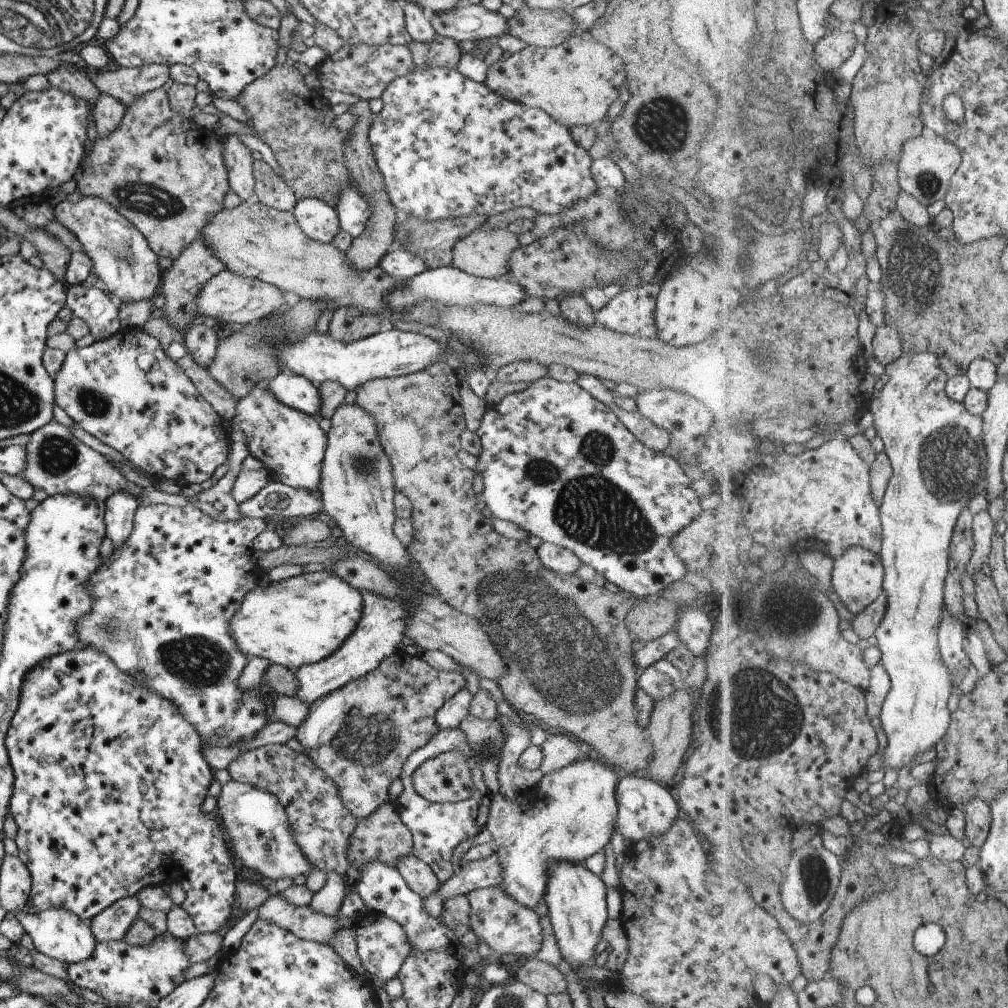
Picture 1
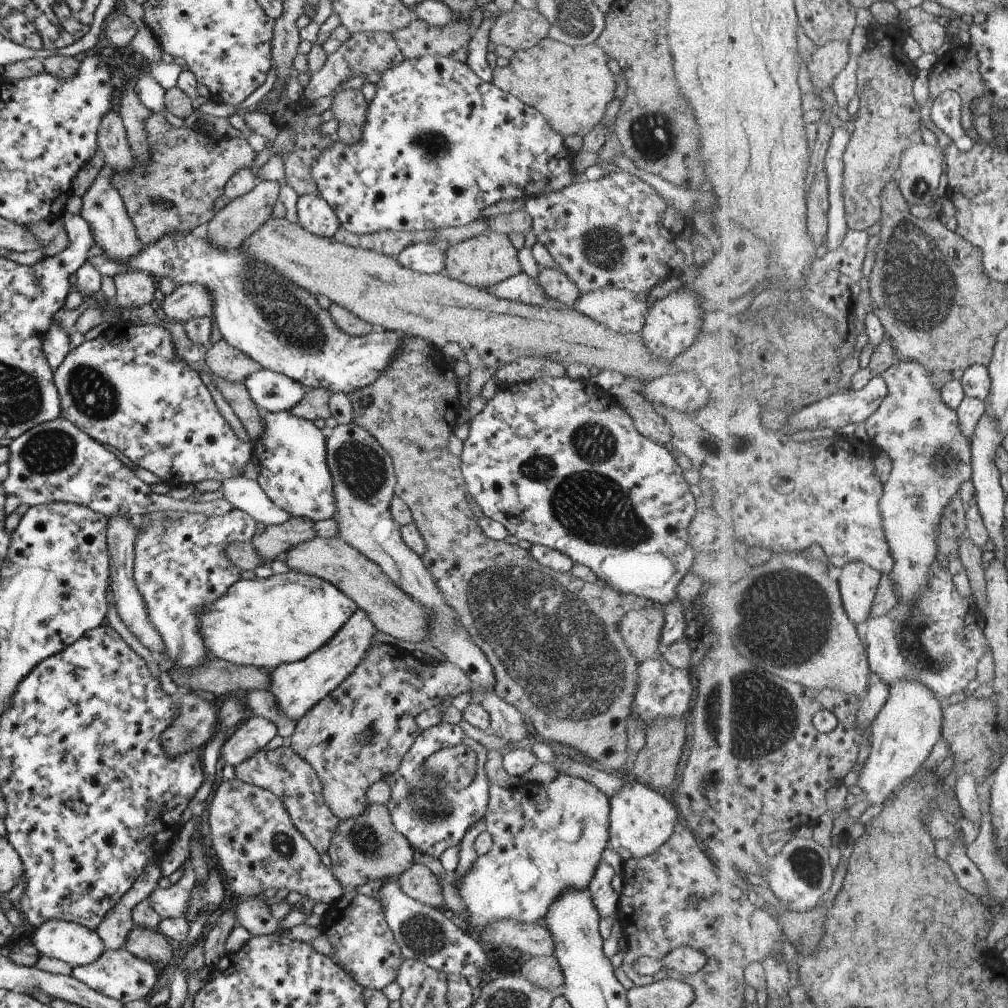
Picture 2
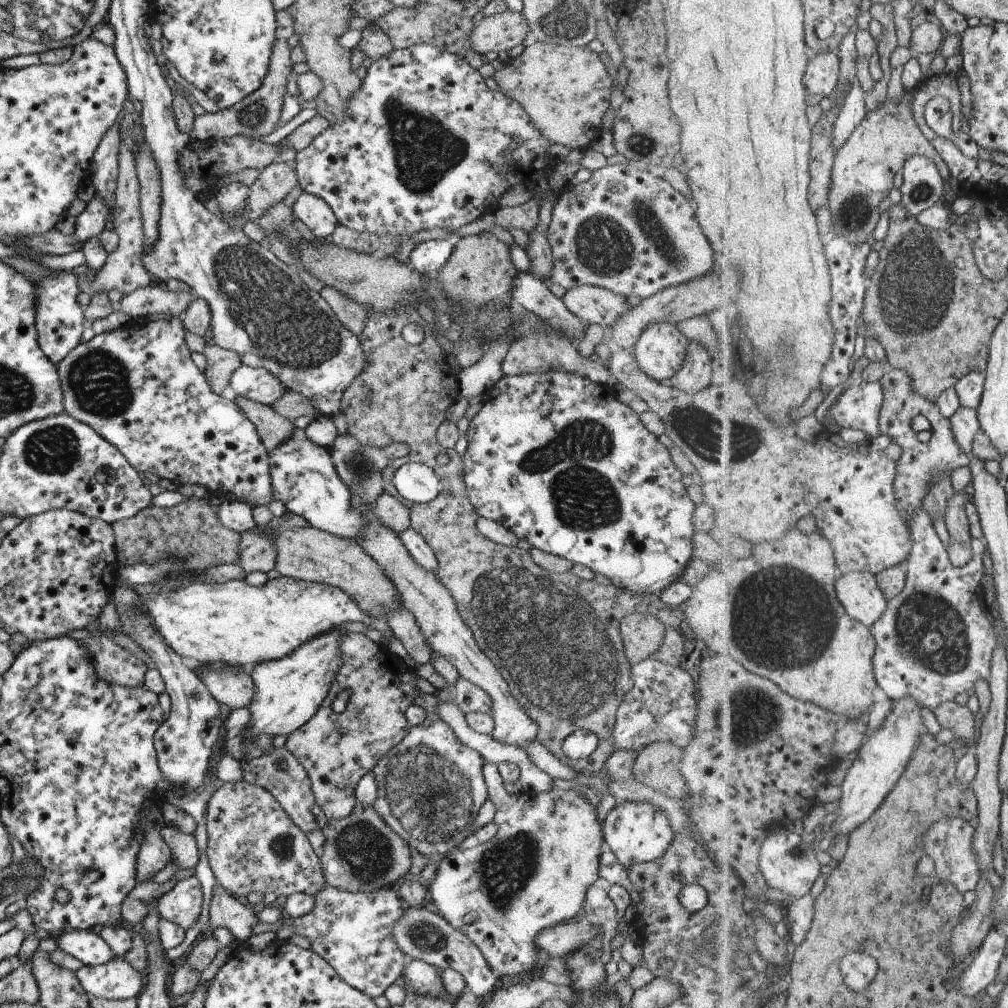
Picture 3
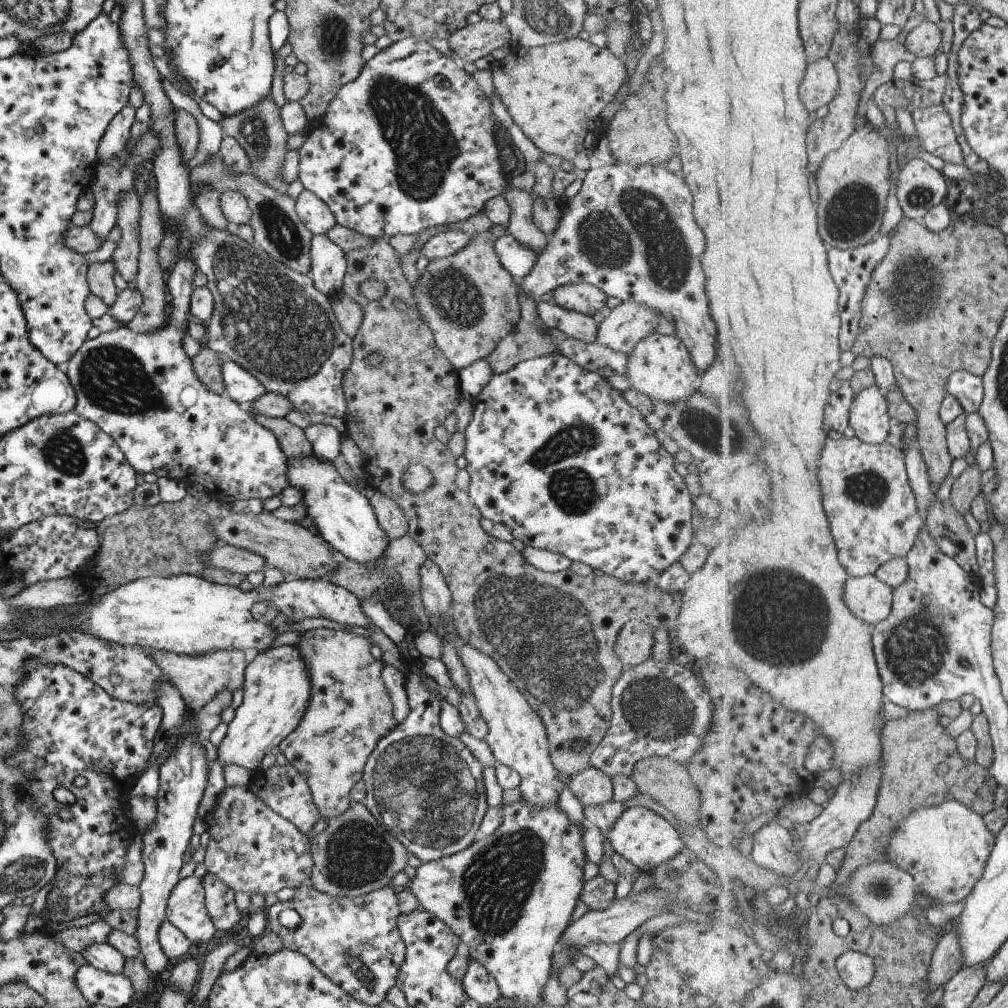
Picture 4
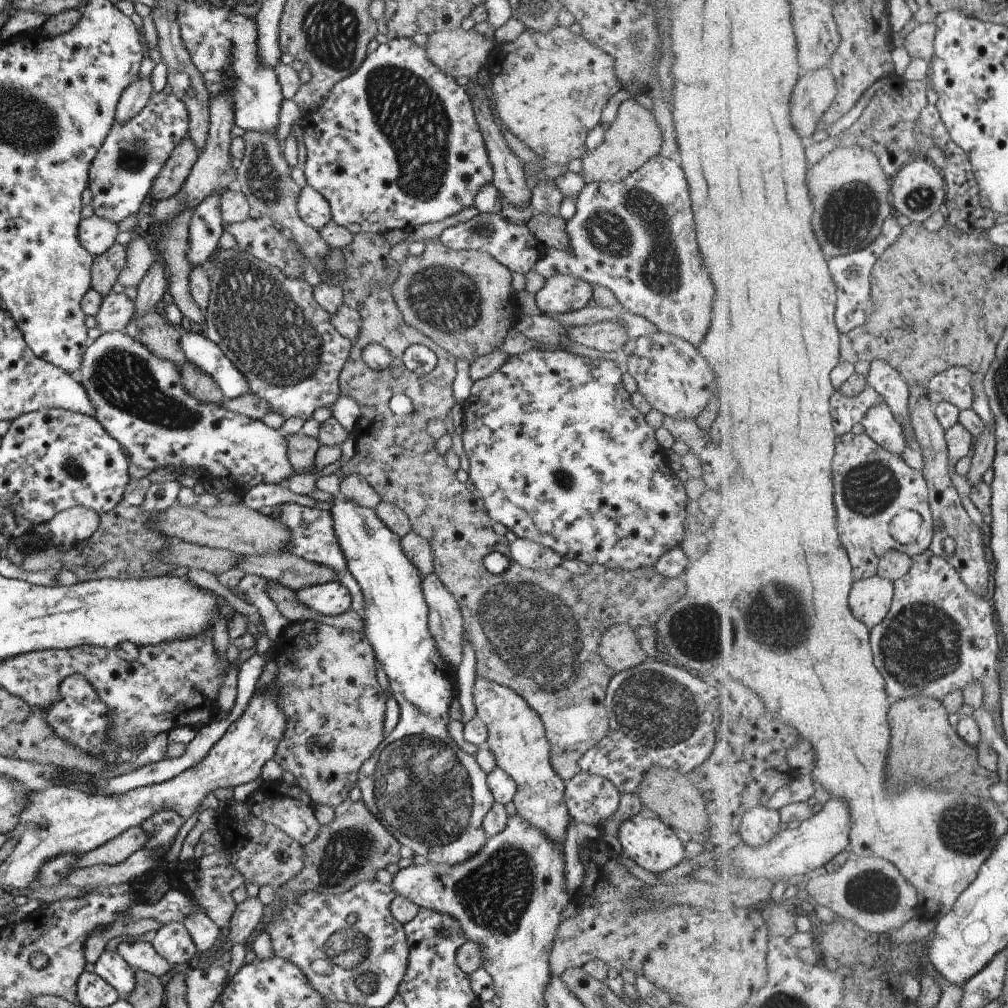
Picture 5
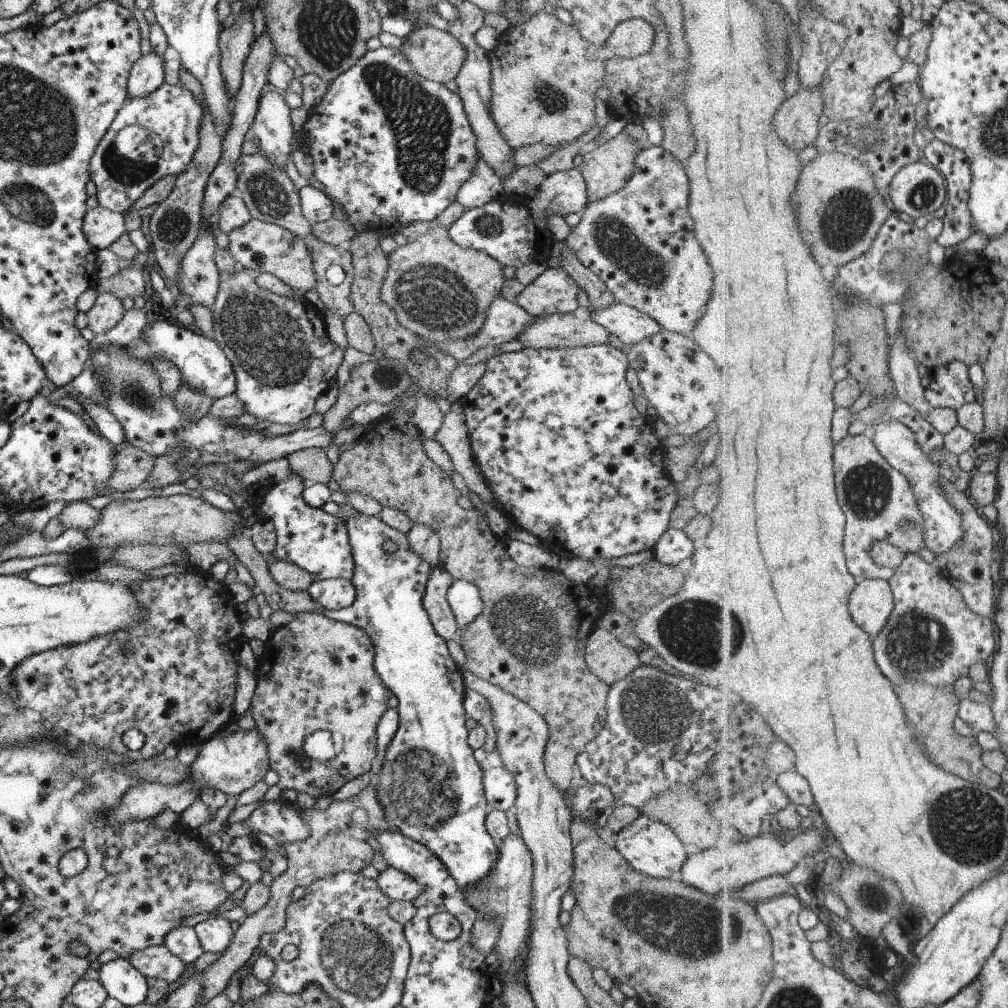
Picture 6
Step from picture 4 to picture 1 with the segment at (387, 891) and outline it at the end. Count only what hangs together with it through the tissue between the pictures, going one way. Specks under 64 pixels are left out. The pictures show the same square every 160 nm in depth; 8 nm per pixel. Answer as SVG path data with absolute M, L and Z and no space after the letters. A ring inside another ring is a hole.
M360 913L351 926L355 932L356 952L365 971L381 980L392 979L413 949L406 939L405 931L398 922L379 914Z

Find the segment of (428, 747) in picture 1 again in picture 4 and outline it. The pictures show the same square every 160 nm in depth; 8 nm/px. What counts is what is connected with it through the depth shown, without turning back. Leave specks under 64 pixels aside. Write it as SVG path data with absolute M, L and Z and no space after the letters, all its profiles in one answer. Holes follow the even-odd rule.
M406 657L404 660L407 661L407 670L403 690L409 714L375 744L365 762L362 779L351 788L349 797L350 801L362 803L377 824L385 828L406 852L417 857L421 863L427 863L456 854L473 844L488 807L481 778L482 765L456 737L446 736L441 731L438 724L441 704L439 698L423 684L425 672L418 664L419 657L413 662Z

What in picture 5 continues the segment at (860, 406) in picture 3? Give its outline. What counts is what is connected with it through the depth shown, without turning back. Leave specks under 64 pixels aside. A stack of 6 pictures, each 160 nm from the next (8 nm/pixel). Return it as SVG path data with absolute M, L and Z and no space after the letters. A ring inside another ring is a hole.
M886 403L871 407L863 418L862 426L864 433L871 436L887 451L901 455L909 446L902 425L896 420L892 409Z

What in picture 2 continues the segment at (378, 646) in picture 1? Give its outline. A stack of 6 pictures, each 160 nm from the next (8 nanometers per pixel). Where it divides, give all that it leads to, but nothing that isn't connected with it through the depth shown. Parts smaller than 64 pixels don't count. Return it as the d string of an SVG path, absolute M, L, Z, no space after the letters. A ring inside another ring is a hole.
M358 608L343 623L343 626L315 652L311 652L303 660L280 664L269 671L267 691L273 694L277 712L281 712L281 716L287 716L289 720L297 722L319 700L335 690L345 680L345 676L353 672L353 668L359 664L359 660L365 656L365 652L368 652L375 632L377 630L373 628L373 624L365 616L365 612Z

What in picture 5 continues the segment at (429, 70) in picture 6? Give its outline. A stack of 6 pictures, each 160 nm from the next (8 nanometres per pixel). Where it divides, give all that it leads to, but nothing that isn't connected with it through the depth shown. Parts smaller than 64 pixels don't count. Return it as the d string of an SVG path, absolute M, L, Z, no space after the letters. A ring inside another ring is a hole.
M458 28L427 34L427 40L425 44L423 44L423 48L425 49L427 60L429 60L433 66L437 66L445 75L451 76L453 79L466 76L472 81L478 71L485 67L487 56L489 52L493 50L495 44L494 37L487 38L487 36L473 32L472 29L465 32L465 30Z

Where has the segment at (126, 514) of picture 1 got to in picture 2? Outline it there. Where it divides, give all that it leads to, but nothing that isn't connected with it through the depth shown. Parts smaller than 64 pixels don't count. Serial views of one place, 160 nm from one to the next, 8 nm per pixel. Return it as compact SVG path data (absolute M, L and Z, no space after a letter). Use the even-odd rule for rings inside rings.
M111 516L107 519L106 526L106 546L109 552L109 579L110 591L113 594L113 605L121 622L127 630L142 644L155 658L160 658L165 652L165 642L161 640L161 636L157 634L157 630L153 628L153 622L147 616L147 608L145 608L145 600L141 598L141 594L135 588L135 580L133 580L133 562L134 562L134 541L137 535L136 520L130 518L119 518L119 516Z

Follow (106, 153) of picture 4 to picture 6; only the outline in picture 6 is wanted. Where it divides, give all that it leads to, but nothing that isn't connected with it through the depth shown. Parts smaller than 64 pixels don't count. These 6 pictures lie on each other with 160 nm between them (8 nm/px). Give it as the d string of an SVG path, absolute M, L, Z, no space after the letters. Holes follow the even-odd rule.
M153 51L131 66L126 83L128 99L148 96L164 82L164 62Z

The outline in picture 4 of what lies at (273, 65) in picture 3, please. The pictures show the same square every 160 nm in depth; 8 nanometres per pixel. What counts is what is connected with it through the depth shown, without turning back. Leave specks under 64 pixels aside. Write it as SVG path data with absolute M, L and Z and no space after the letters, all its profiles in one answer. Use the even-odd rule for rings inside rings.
M267 96L265 100L245 108L245 110L233 114L233 116L222 116L218 126L224 136L231 136L243 148L243 152L245 152L245 156L249 160L249 166L251 166L250 174L257 179L257 182L265 184L273 192L285 194L288 183L283 182L279 170L281 170L281 164L283 164L287 151L286 138L288 135L283 130L280 108L277 108L272 98Z

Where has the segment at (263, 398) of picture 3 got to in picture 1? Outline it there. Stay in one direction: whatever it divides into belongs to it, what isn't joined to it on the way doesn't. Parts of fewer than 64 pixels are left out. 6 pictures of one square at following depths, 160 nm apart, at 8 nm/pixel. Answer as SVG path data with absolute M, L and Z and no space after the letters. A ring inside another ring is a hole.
M279 373L265 384L265 391L269 391L282 405L301 411L304 415L313 417L320 411L322 402L318 387L298 374Z

